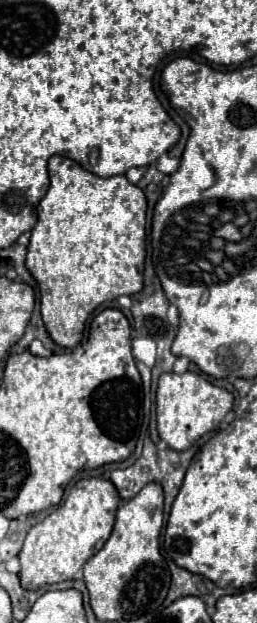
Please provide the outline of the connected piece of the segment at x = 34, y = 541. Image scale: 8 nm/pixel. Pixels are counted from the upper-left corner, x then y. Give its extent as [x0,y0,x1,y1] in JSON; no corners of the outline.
[19,478,121,590]

